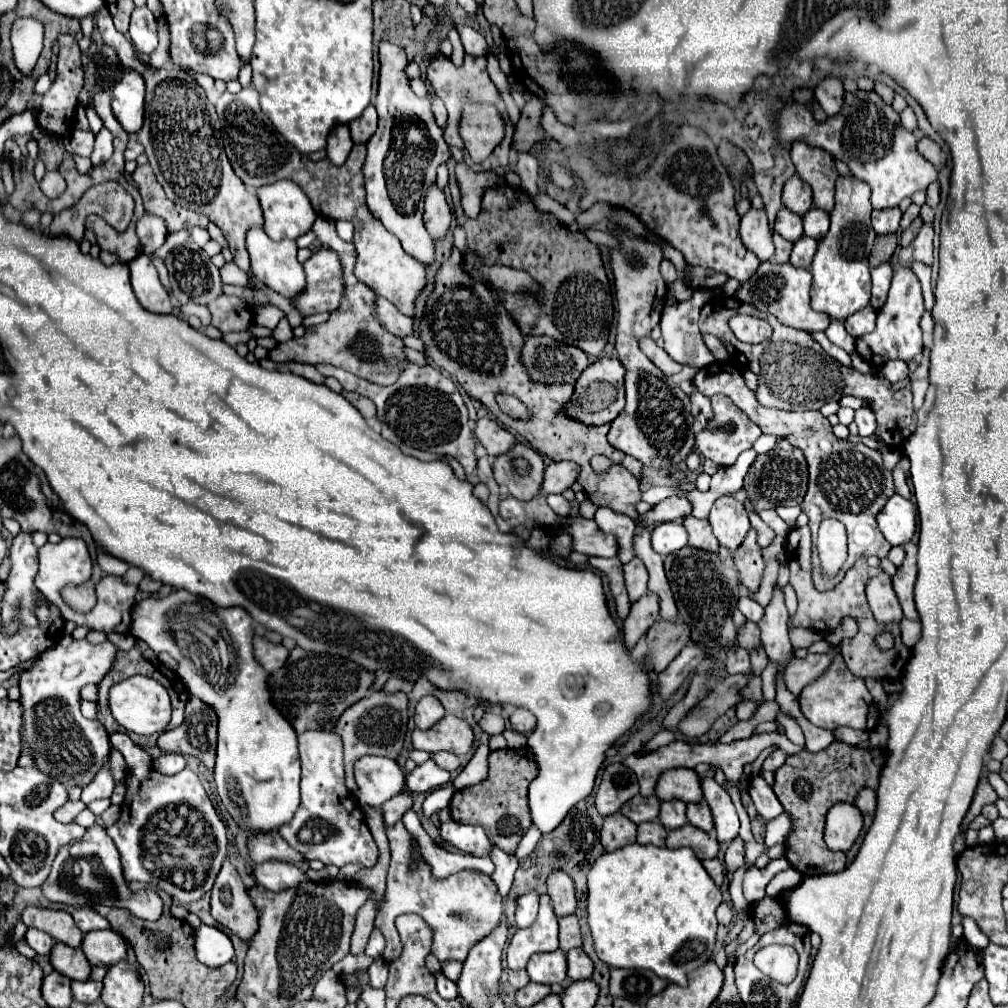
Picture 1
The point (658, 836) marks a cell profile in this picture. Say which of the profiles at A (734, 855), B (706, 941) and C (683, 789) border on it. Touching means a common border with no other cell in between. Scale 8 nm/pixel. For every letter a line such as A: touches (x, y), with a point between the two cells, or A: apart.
A: apart
B: touches (650, 843)
C: apart

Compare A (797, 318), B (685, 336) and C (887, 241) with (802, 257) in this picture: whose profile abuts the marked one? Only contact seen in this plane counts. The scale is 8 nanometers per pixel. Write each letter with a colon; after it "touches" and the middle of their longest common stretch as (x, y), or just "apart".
A: touches (797, 266)
B: apart
C: apart

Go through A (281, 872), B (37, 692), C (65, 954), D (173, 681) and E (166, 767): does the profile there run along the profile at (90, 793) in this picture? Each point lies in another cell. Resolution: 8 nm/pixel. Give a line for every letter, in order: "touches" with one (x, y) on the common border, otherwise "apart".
A: apart
B: touches (95, 776)
C: apart
D: apart
E: apart

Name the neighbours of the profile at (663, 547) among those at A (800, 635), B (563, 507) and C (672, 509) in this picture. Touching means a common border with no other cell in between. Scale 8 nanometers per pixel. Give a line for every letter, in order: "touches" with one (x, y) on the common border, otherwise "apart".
A: apart
B: apart
C: touches (665, 521)

